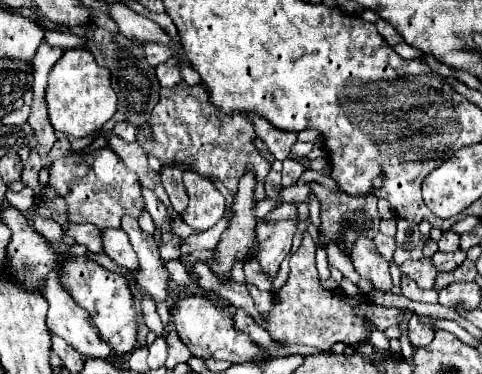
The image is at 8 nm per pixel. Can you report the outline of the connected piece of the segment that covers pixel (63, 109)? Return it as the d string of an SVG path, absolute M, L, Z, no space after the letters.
M70 49L48 73L46 105L50 125L68 137L86 137L98 131L116 113L116 93L110 85L110 71L100 67L88 49Z

